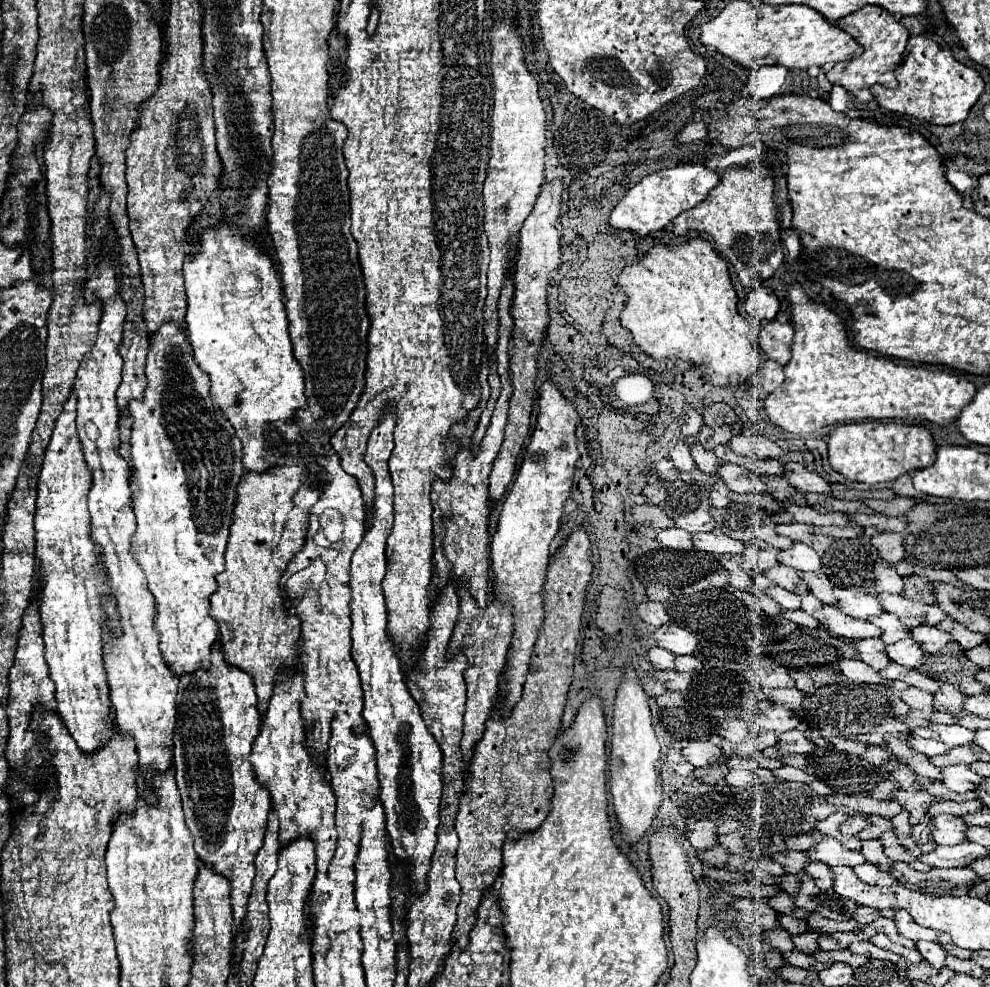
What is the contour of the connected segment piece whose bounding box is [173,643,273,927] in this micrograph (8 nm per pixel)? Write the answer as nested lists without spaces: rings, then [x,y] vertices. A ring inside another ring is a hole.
[[[217,643],[213,647],[213,661],[211,661],[211,667],[209,671],[195,671],[191,675],[183,675],[179,677],[179,691],[177,691],[177,725],[175,725],[175,779],[177,779],[177,787],[179,787],[179,793],[181,793],[181,803],[183,803],[183,811],[185,811],[185,823],[195,839],[195,853],[199,857],[201,863],[209,863],[213,867],[213,871],[217,871],[219,875],[225,875],[225,879],[229,879],[231,883],[231,907],[233,907],[233,919],[235,919],[235,927],[241,927],[241,919],[245,919],[245,903],[249,901],[249,887],[253,885],[253,859],[257,855],[257,851],[261,849],[261,843],[265,839],[265,823],[267,823],[267,817],[269,817],[269,811],[271,811],[271,799],[267,795],[267,791],[263,787],[257,785],[257,779],[255,779],[255,771],[249,763],[249,747],[253,747],[253,739],[257,737],[257,727],[261,727],[261,715],[257,711],[257,695],[255,695],[255,685],[253,685],[253,679],[237,669],[237,667],[229,667],[223,659],[223,653],[221,653],[221,645]]]

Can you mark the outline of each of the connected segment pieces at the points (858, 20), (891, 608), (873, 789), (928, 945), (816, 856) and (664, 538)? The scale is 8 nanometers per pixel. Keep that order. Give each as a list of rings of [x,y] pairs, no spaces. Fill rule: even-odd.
[[[867,5],[863,9],[857,9],[849,15],[845,15],[841,21],[835,21],[835,25],[841,31],[847,31],[861,47],[863,47],[863,55],[855,57],[853,61],[845,61],[845,63],[835,63],[831,71],[827,71],[827,79],[831,85],[841,85],[843,89],[847,89],[853,97],[857,97],[859,101],[871,101],[871,87],[873,85],[883,85],[883,87],[895,87],[895,75],[893,71],[897,69],[897,65],[903,59],[905,53],[905,45],[909,39],[909,31],[887,11],[883,11],[881,7],[873,7]]]
[[[879,595],[881,609],[893,613],[905,623],[905,627],[919,627],[919,625],[937,625],[947,615],[937,605],[925,605],[919,601],[905,599],[901,595]]]
[[[815,745],[815,749],[807,755],[807,771],[811,775],[815,775],[817,779],[821,779],[823,783],[827,783],[833,789],[833,793],[845,793],[845,795],[863,793],[863,795],[869,795],[873,799],[887,799],[891,793],[897,791],[897,783],[895,783],[891,773],[875,769],[873,765],[865,763],[857,755],[847,755],[847,753],[835,751],[833,747],[821,751]]]
[[[917,941],[915,943],[915,949],[917,951],[921,951],[921,957],[929,963],[929,965],[933,965],[933,967],[941,967],[943,963],[945,963],[945,951],[943,951],[943,947],[939,945],[939,943],[931,943],[931,941]]]
[[[823,839],[807,849],[807,855],[811,861],[821,861],[825,865],[861,865],[865,863],[865,857],[859,851],[847,851],[841,847],[835,839]]]
[[[669,527],[669,529],[659,531],[655,539],[661,543],[661,547],[683,549],[683,551],[693,549],[693,545],[691,545],[691,533],[687,533],[683,529],[677,529],[677,527]]]

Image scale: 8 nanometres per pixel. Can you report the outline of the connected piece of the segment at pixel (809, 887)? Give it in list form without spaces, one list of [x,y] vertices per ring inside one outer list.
[[[801,877],[801,887],[799,887],[797,897],[793,897],[793,903],[799,909],[805,909],[809,913],[819,913],[819,915],[833,919],[833,921],[851,919],[853,911],[855,911],[853,901],[839,897],[833,889],[821,891],[819,887],[815,887],[813,879],[809,879],[809,877],[807,879]]]

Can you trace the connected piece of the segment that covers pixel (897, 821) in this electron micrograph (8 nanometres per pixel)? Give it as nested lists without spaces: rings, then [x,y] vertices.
[[[901,811],[897,817],[891,819],[891,823],[893,823],[893,831],[895,831],[897,837],[901,837],[905,833],[911,833],[911,825],[907,821],[907,811]]]

